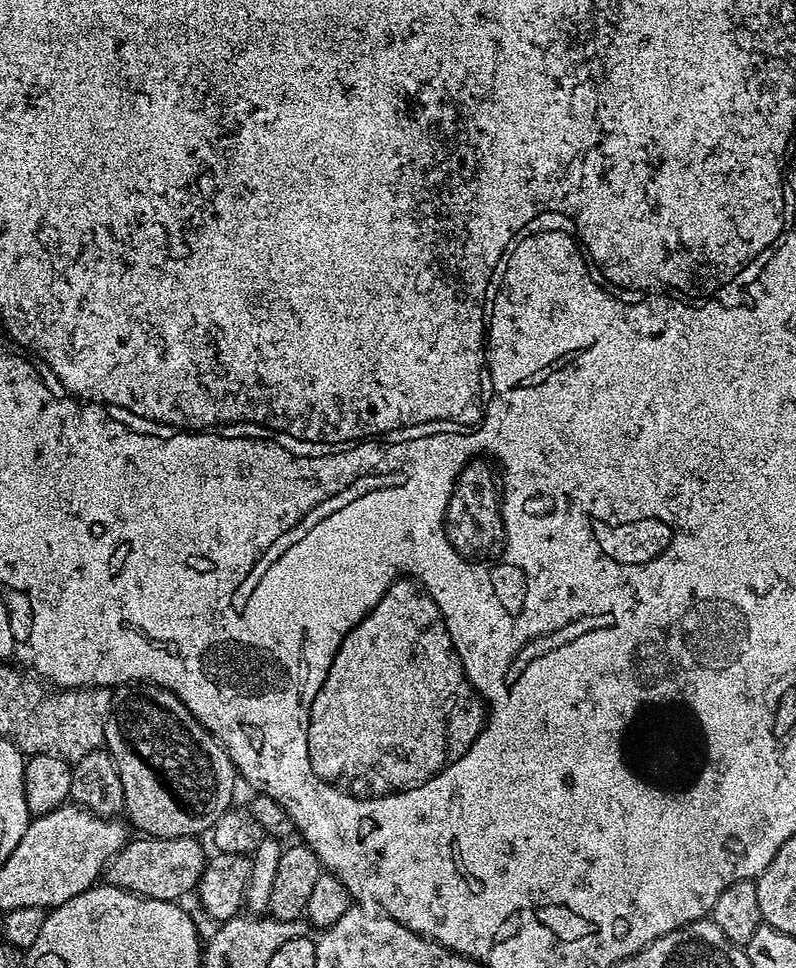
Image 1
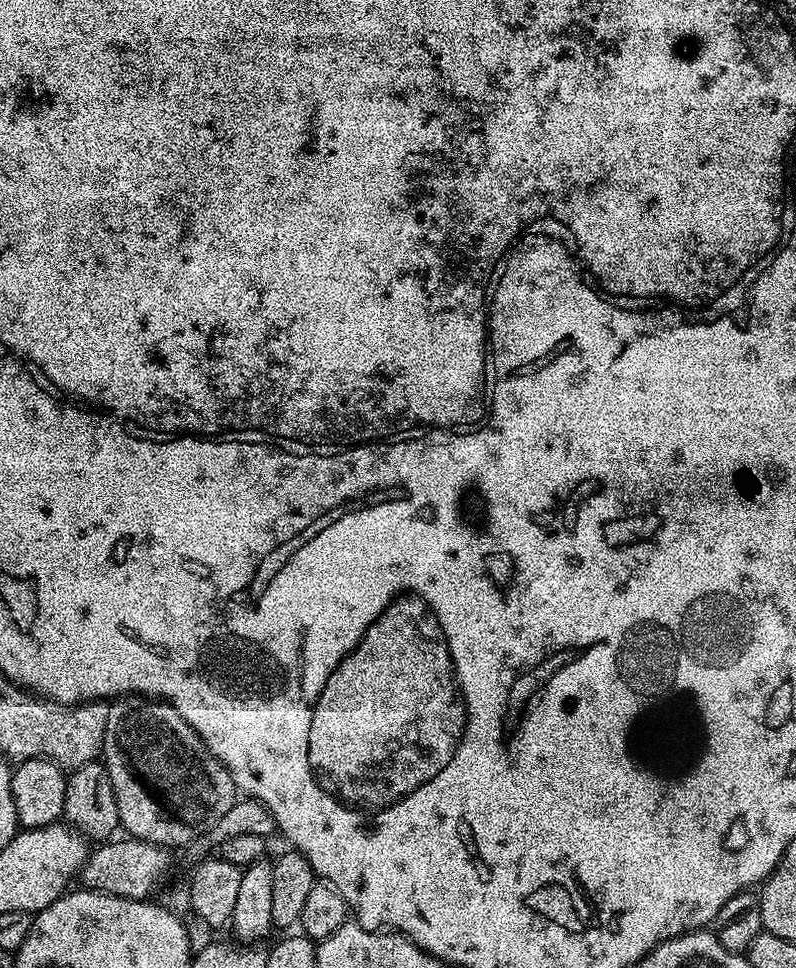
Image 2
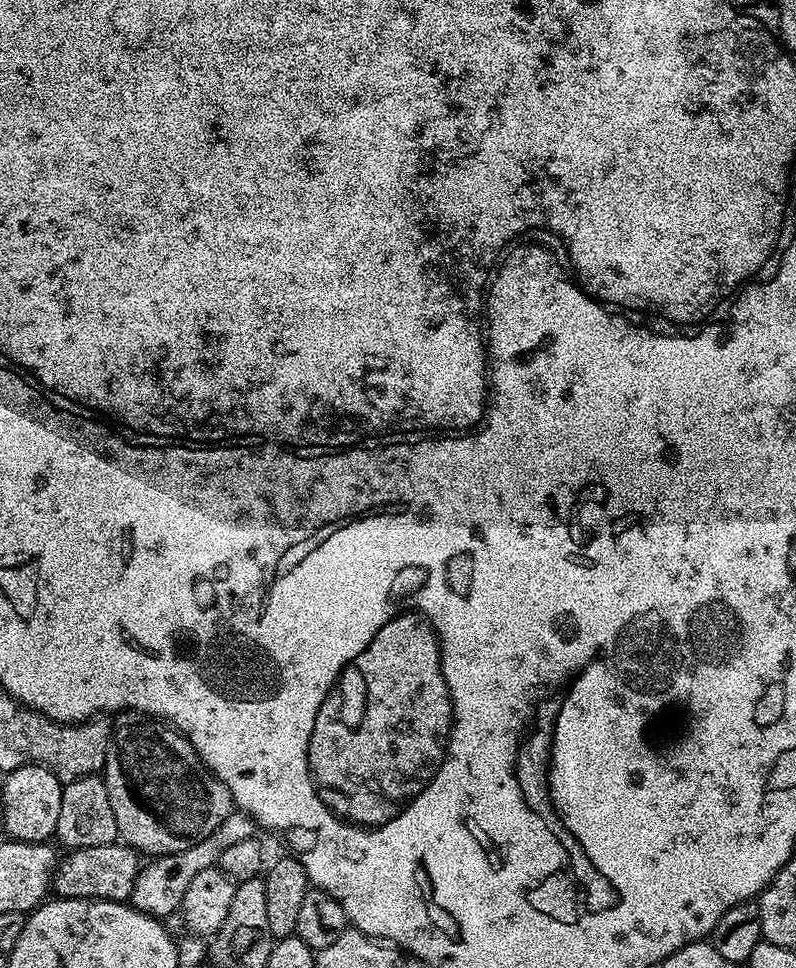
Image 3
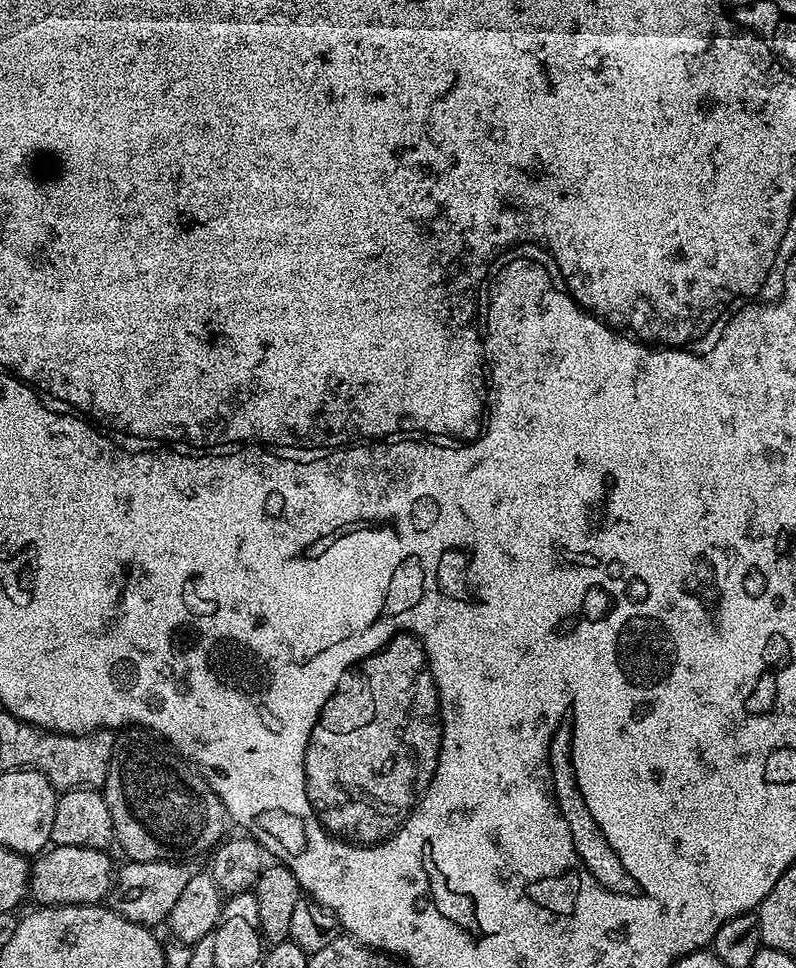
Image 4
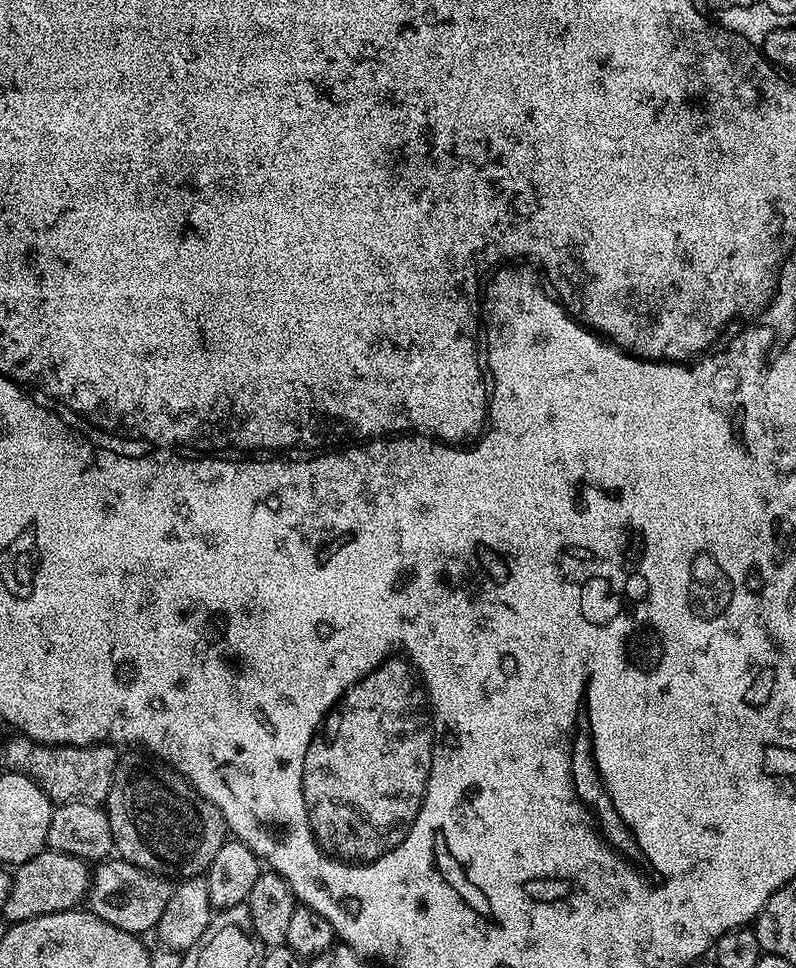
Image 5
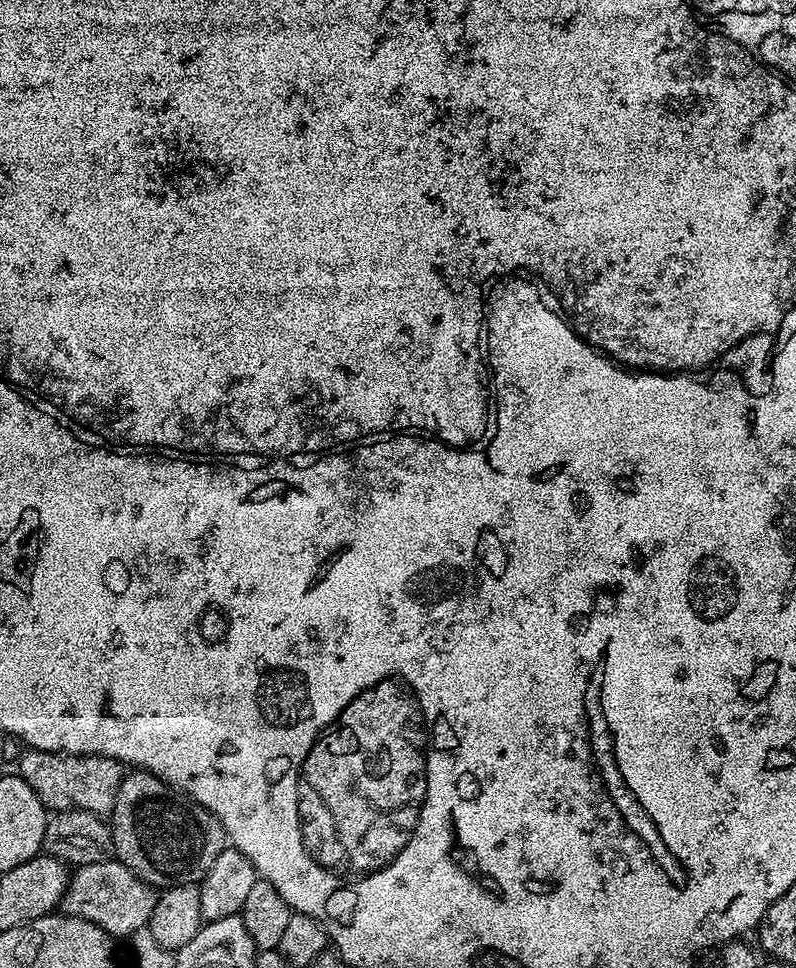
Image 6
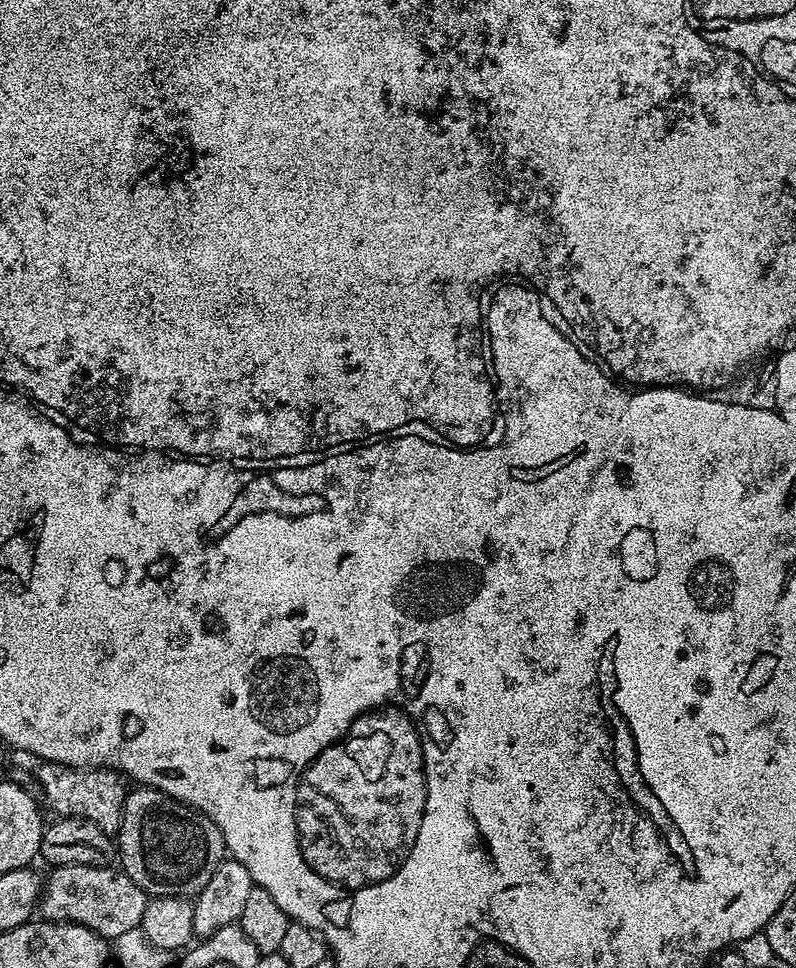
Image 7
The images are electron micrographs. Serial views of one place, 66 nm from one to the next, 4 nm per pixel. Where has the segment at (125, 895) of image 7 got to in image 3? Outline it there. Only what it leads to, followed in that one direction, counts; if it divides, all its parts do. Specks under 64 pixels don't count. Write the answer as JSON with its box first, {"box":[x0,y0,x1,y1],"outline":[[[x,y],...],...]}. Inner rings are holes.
{"box":[130,810,258,918],"outline":[[[234,810],[222,822],[222,826],[218,826],[218,830],[214,830],[214,834],[210,834],[205,840],[199,840],[186,850],[174,853],[173,856],[158,856],[149,859],[141,867],[138,878],[134,882],[134,890],[130,897],[132,907],[145,912],[147,916],[157,918],[165,918],[164,916],[170,915],[171,912],[175,913],[179,909],[191,880],[200,871],[217,867],[222,858],[222,850],[235,846],[237,842],[253,839],[257,835],[256,832],[258,832],[256,821],[248,813]]]}

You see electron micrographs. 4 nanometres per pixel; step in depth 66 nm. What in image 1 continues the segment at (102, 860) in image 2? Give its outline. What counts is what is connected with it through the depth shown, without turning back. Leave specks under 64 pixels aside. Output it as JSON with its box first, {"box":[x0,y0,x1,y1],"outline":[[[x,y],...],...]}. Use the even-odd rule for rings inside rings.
{"box":[107,836,206,902],"outline":[[[144,836],[129,839],[121,852],[108,861],[107,883],[137,896],[179,902],[182,894],[196,892],[204,873],[206,851],[195,836],[186,838],[158,838]]]}

